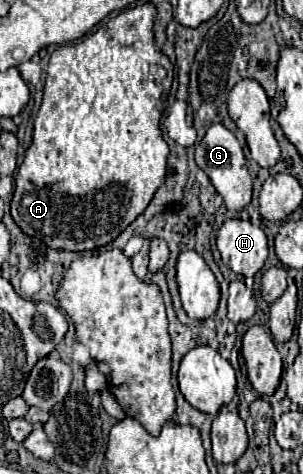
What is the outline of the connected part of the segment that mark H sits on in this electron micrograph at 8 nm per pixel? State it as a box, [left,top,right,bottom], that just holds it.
[217,204,269,280]

